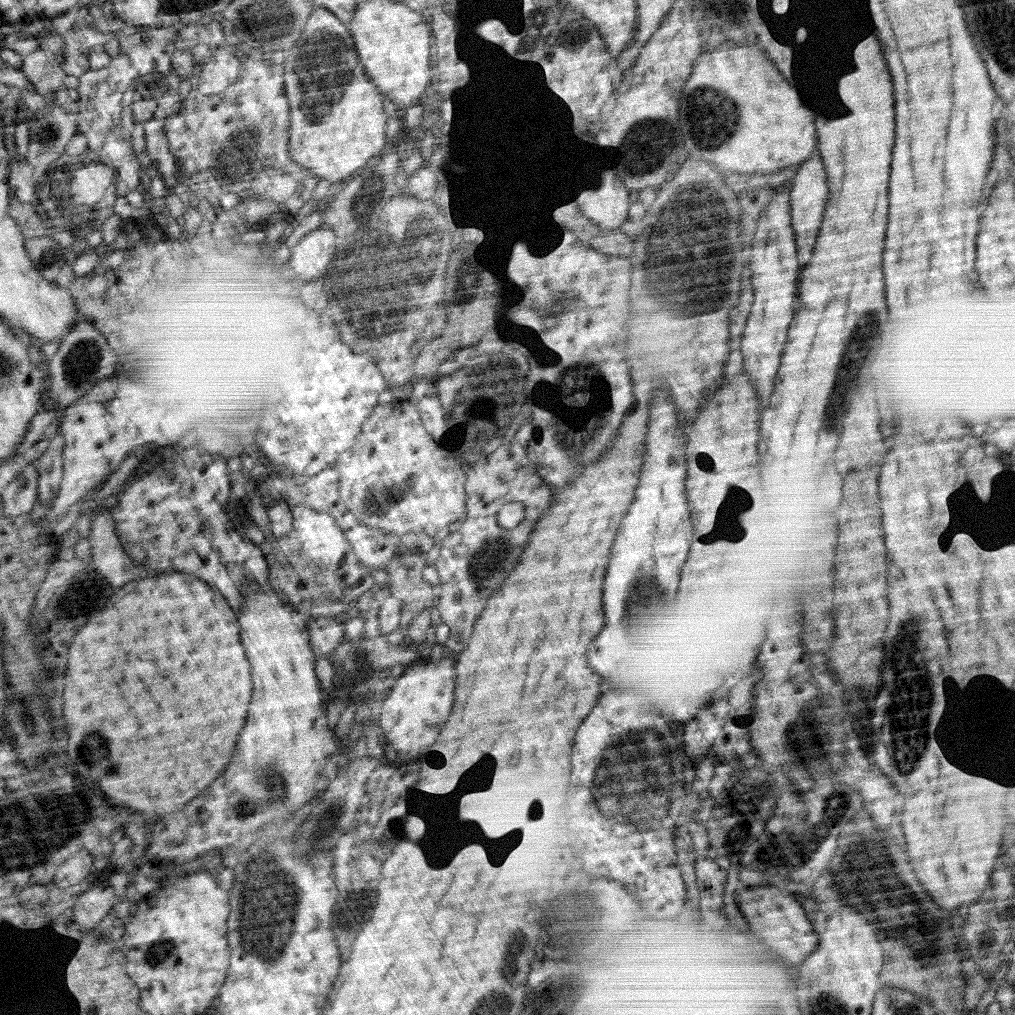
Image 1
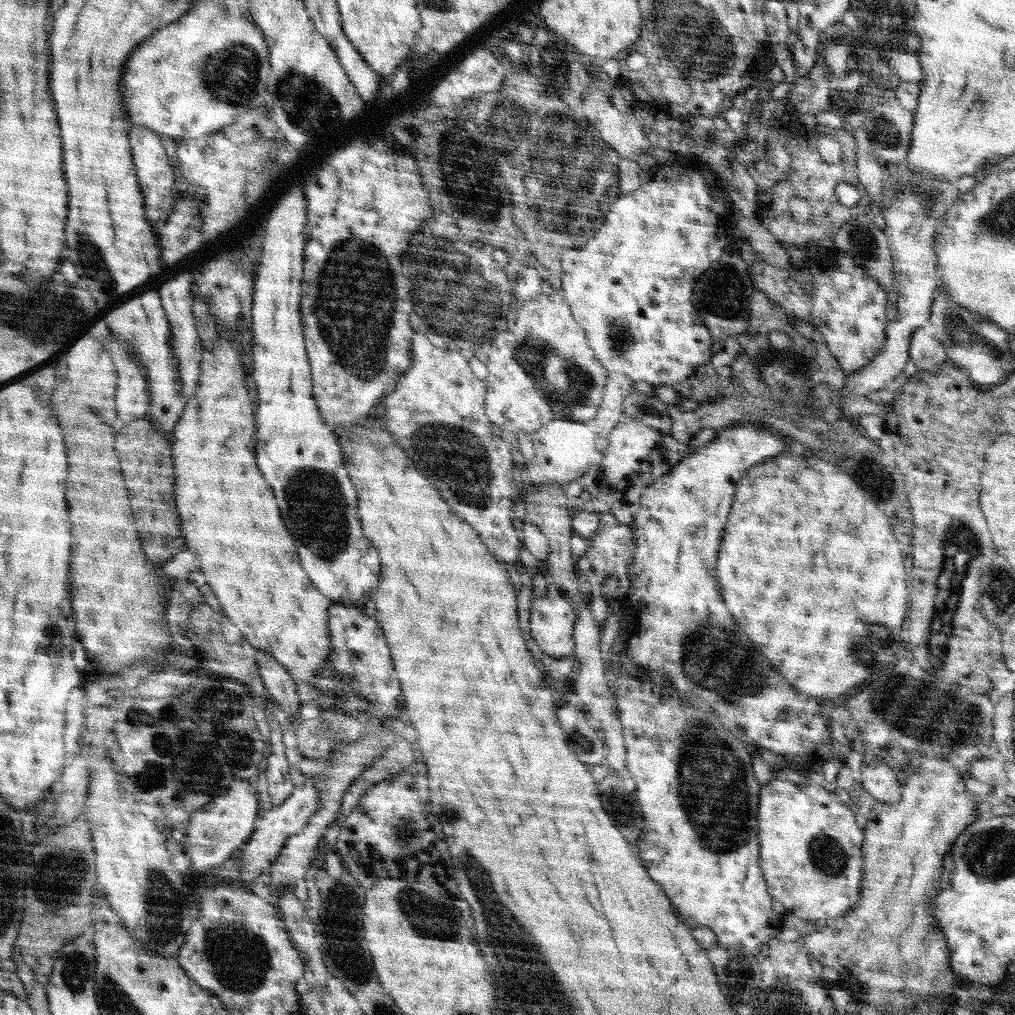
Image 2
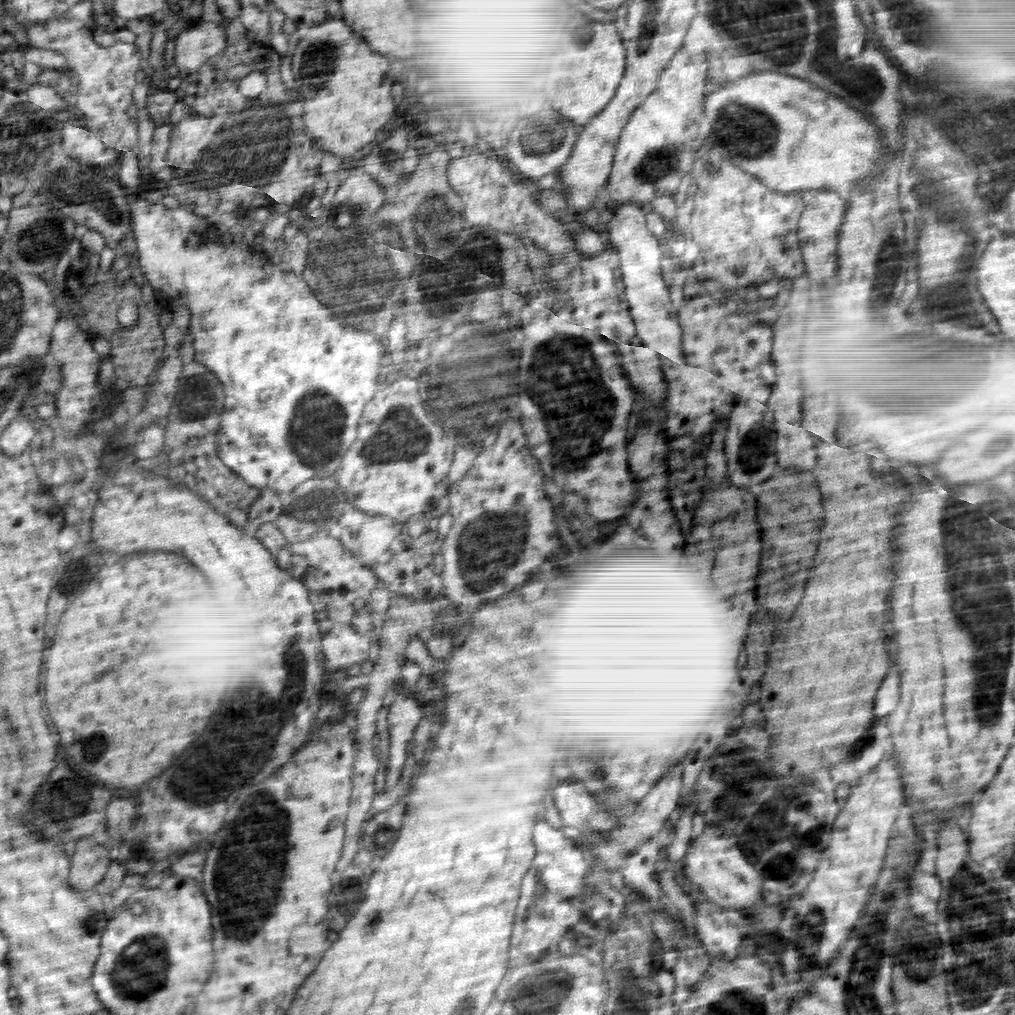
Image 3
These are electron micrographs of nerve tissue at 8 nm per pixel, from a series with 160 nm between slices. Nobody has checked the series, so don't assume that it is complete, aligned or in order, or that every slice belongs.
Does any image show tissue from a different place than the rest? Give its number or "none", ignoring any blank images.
none

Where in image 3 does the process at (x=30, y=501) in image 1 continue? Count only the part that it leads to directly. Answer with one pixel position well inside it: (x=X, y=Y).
(x=15, y=441)

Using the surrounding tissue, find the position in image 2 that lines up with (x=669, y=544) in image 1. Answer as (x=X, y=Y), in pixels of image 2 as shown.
(x=284, y=458)

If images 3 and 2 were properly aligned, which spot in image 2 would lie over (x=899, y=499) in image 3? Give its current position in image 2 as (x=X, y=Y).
(x=41, y=435)

